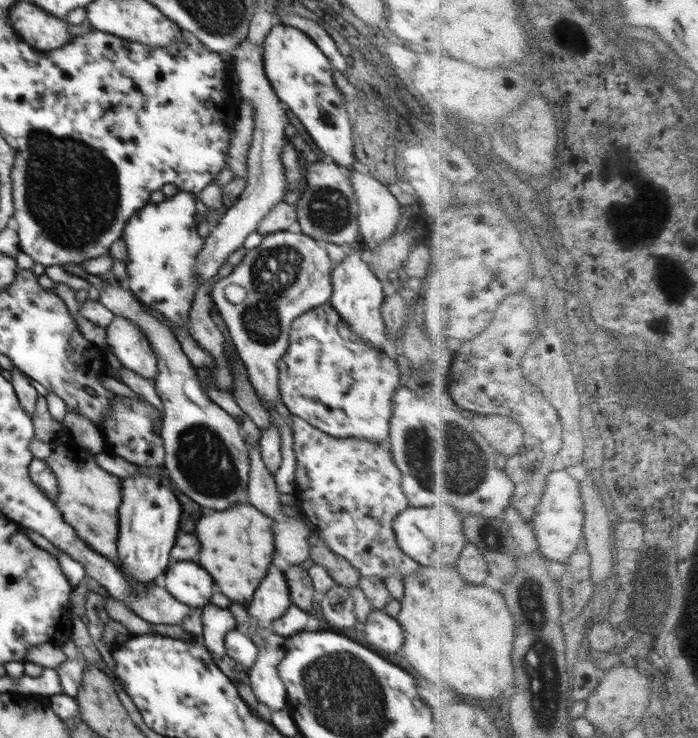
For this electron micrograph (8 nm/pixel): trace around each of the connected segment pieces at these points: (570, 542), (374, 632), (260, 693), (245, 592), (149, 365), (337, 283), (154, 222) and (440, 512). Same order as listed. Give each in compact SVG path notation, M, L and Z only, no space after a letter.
M562 466L557 467L549 475L549 488L541 506L538 506L538 516L532 526L538 539L538 551L548 559L566 564L581 543L586 541L585 520L587 519L587 504L583 495L581 482L573 478Z
M373 609L364 623L366 640L368 640L372 646L376 646L378 650L384 650L384 652L398 652L398 650L400 650L400 646L403 645L405 639L405 632L395 617L389 616L383 609Z
M269 631L267 638L265 638L265 646L259 648L259 653L256 662L250 667L245 678L249 678L250 686L256 695L258 702L263 702L272 708L277 713L287 711L287 690L284 683L280 680L277 666L282 657L285 655L285 637L280 636L274 632Z
M237 502L226 510L204 510L204 518L196 524L196 536L202 544L200 566L214 578L231 602L246 606L253 599L268 568L278 561L275 554L273 520L249 502Z
M115 316L106 328L106 347L118 357L124 368L155 382L158 374L156 356L150 340L132 320Z
M361 246L349 247L348 254L339 262L334 264L331 272L333 285L329 304L340 314L342 322L348 324L348 328L366 341L370 346L384 352L386 346L386 324L382 319L381 308L385 300L384 284L370 268L370 264L362 261Z
M179 190L177 194L165 198L162 202L150 202L128 219L121 236L127 246L128 280L125 282L126 287L144 306L157 310L180 329L186 330L188 334L190 334L190 310L192 310L197 291L194 267L197 254L205 243L205 239L200 237L197 231L196 199L197 195L194 193Z
M450 503L414 508L409 506L393 518L393 532L404 554L421 566L456 565L470 542L465 531L466 516Z

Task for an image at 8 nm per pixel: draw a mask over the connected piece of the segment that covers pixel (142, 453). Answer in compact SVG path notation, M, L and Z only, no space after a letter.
M114 395L109 408L109 417L102 422L106 436L103 441L107 451L115 456L121 456L128 462L138 466L158 467L165 461L165 448L162 438L156 434L154 425L159 420L161 412L145 399L132 399L122 395Z

